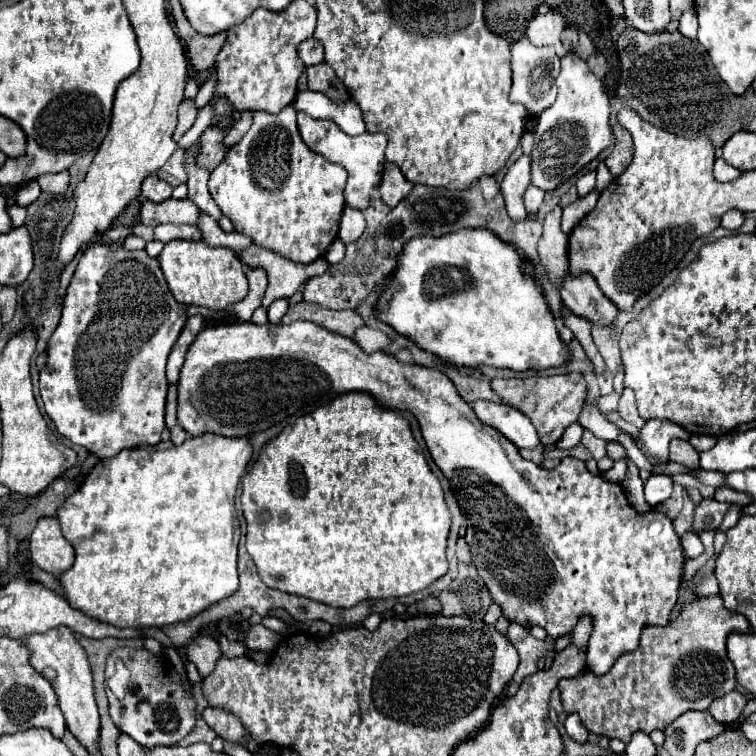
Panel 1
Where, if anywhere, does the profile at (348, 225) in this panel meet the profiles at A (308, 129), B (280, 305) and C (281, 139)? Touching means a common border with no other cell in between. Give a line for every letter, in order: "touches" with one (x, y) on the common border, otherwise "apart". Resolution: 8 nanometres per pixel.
A: touches (354, 207)
B: apart
C: touches (339, 220)

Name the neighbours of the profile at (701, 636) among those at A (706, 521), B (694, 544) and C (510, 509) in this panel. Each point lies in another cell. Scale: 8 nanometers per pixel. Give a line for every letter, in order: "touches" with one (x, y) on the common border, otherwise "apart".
A: apart
B: apart
C: touches (628, 651)

